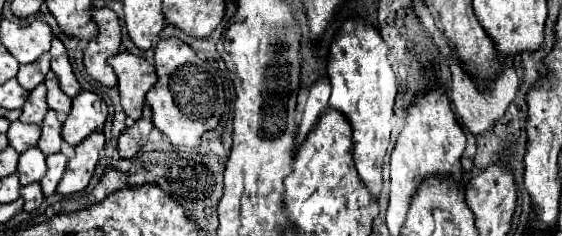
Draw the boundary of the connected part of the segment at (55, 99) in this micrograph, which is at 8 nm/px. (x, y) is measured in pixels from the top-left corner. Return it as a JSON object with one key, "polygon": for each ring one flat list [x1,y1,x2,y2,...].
{"polygon":[[50,71,50,73,46,75,44,85,48,87,48,97,46,97,48,107,54,109,60,117,66,117,66,115,70,113,70,109,72,109,72,99,66,97,66,95,62,93,62,89,60,89,60,85,58,85,58,79,56,79,56,73,54,73,54,71]]}

